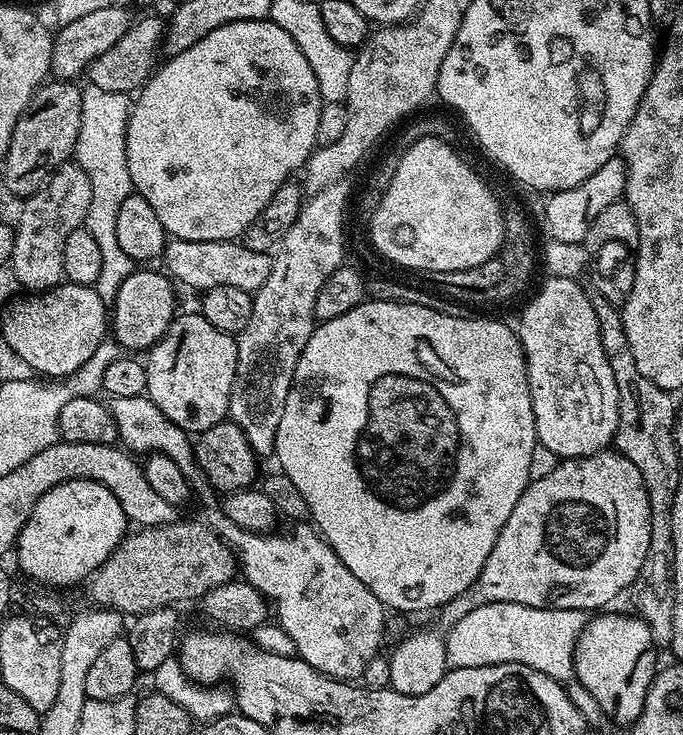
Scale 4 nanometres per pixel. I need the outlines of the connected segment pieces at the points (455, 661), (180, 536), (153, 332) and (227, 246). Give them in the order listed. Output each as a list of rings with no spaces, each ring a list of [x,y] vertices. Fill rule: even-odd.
[[[494,602],[469,607],[469,612],[446,632],[446,662],[449,669],[490,666],[491,664],[521,664],[530,666],[561,682],[573,679],[574,650],[586,623],[586,616],[578,608],[531,608],[514,602]]]
[[[177,519],[174,524],[163,524],[157,528],[140,528],[125,535],[124,541],[94,570],[86,581],[88,596],[93,605],[102,608],[114,608],[121,614],[135,618],[159,608],[180,606],[183,600],[199,601],[212,588],[221,588],[229,584],[238,572],[238,557],[228,547],[219,531],[211,532],[204,524],[195,524],[192,520]]]
[[[138,268],[127,276],[110,310],[112,336],[120,347],[130,352],[144,352],[164,336],[176,316],[173,287],[173,281],[162,272]]]
[[[169,239],[164,245],[162,264],[165,264],[167,275],[173,281],[185,284],[188,288],[207,290],[214,286],[238,286],[238,290],[256,293],[270,278],[272,256],[267,252],[250,250],[243,242],[236,240],[197,240]]]

